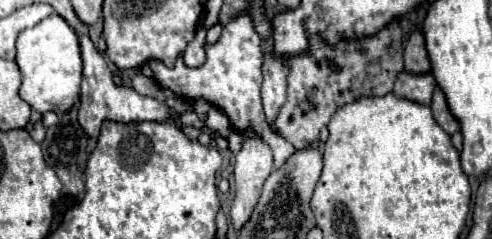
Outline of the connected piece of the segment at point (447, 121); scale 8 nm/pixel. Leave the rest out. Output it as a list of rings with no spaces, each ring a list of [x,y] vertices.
[[[435,88],[431,108],[433,108],[435,120],[441,124],[441,128],[445,128],[447,134],[453,134],[453,132],[459,130],[459,122],[457,122],[457,118],[451,114],[451,110],[449,110],[449,106],[447,106],[447,100],[445,100],[445,94],[441,92],[441,88]]]

